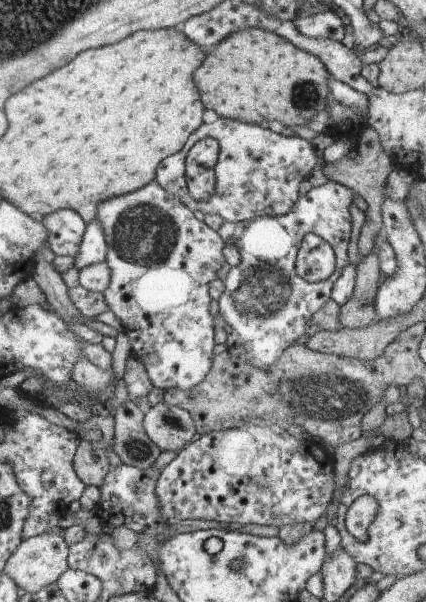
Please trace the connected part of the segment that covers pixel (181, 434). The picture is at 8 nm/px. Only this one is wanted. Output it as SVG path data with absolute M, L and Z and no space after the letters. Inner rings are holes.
M160 402L144 414L144 430L154 445L162 451L178 453L196 434L196 419L178 406Z

